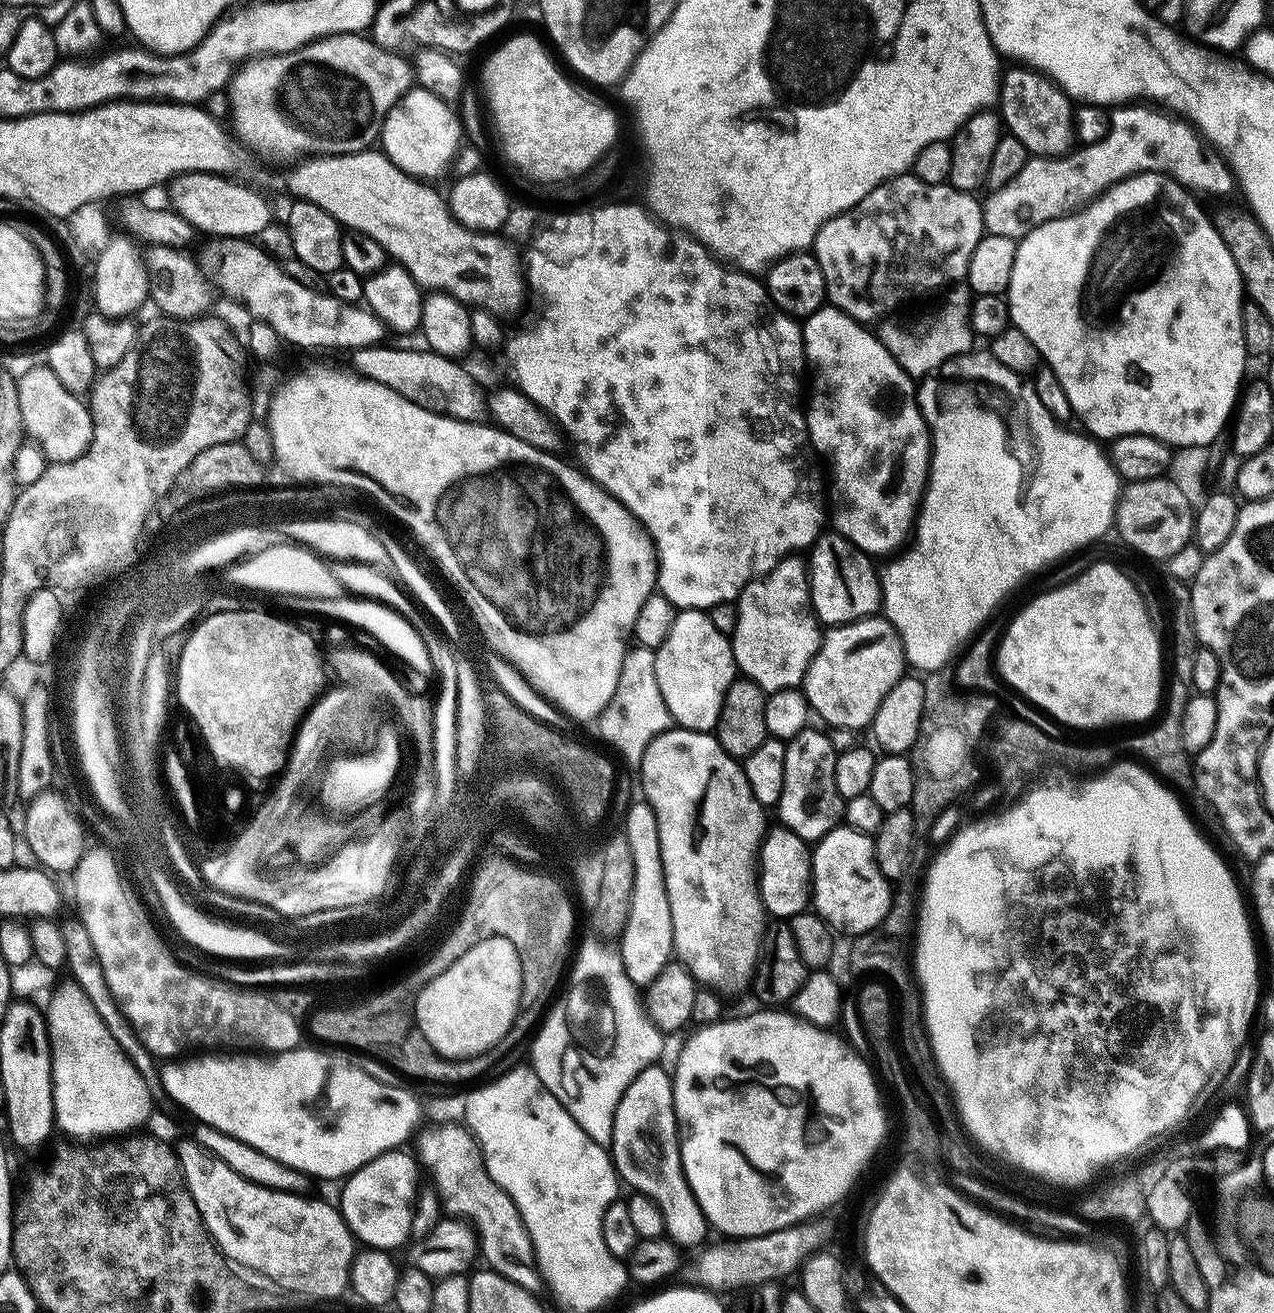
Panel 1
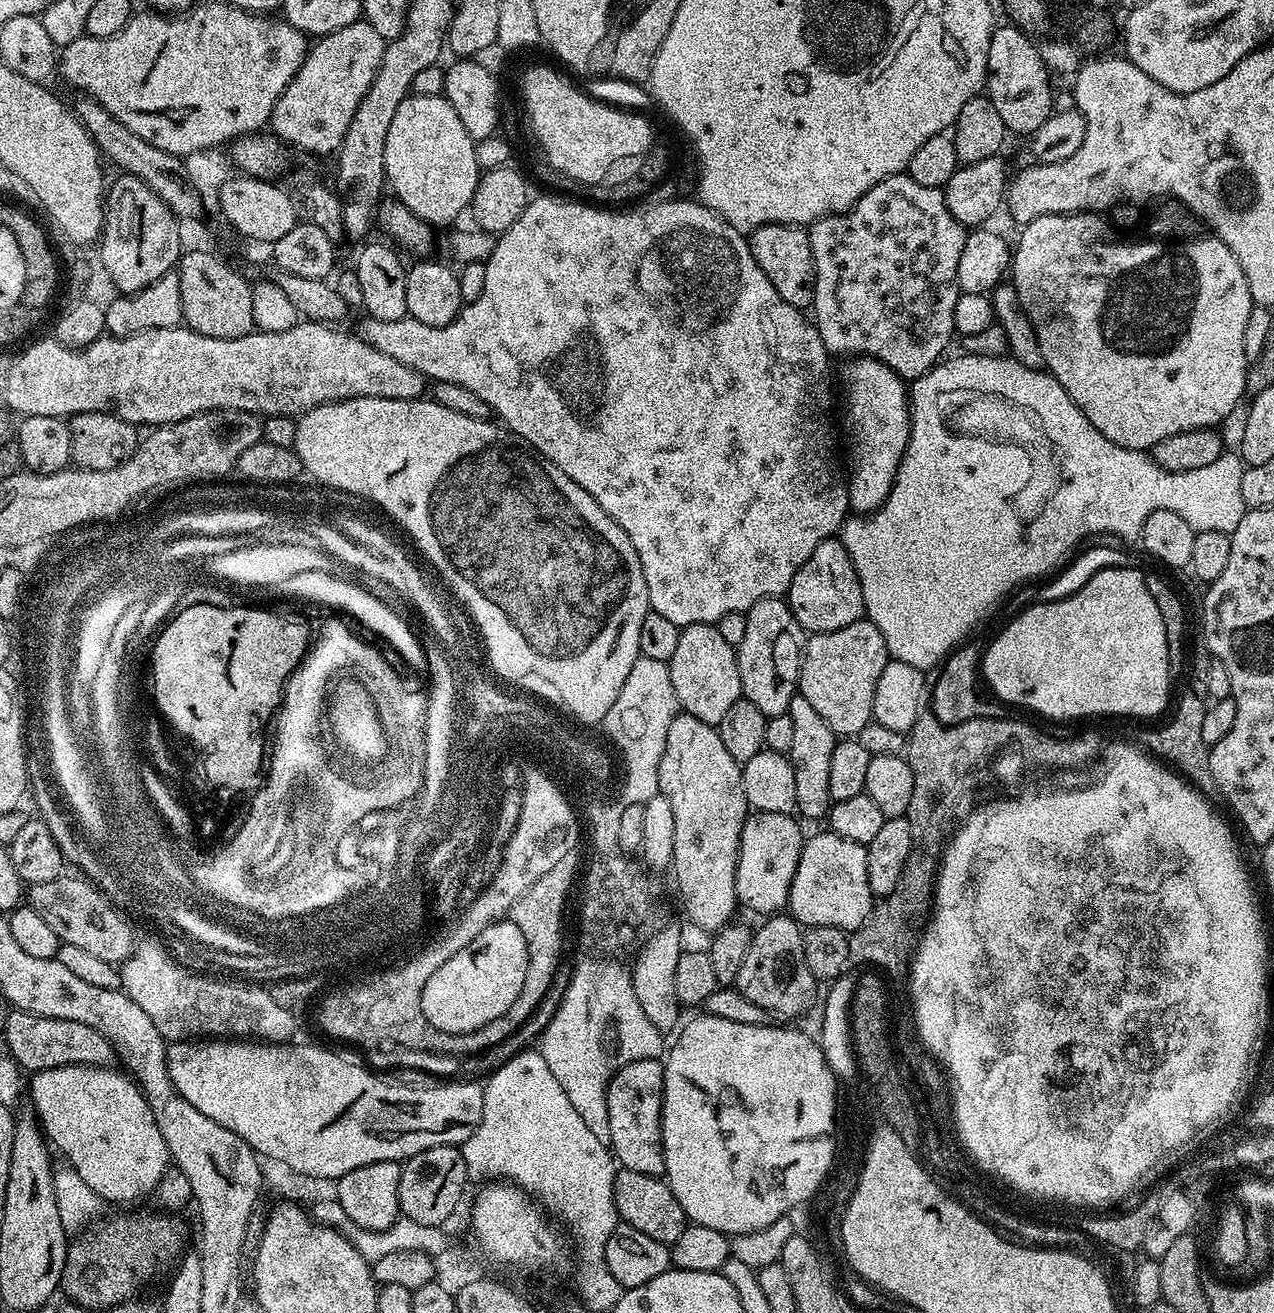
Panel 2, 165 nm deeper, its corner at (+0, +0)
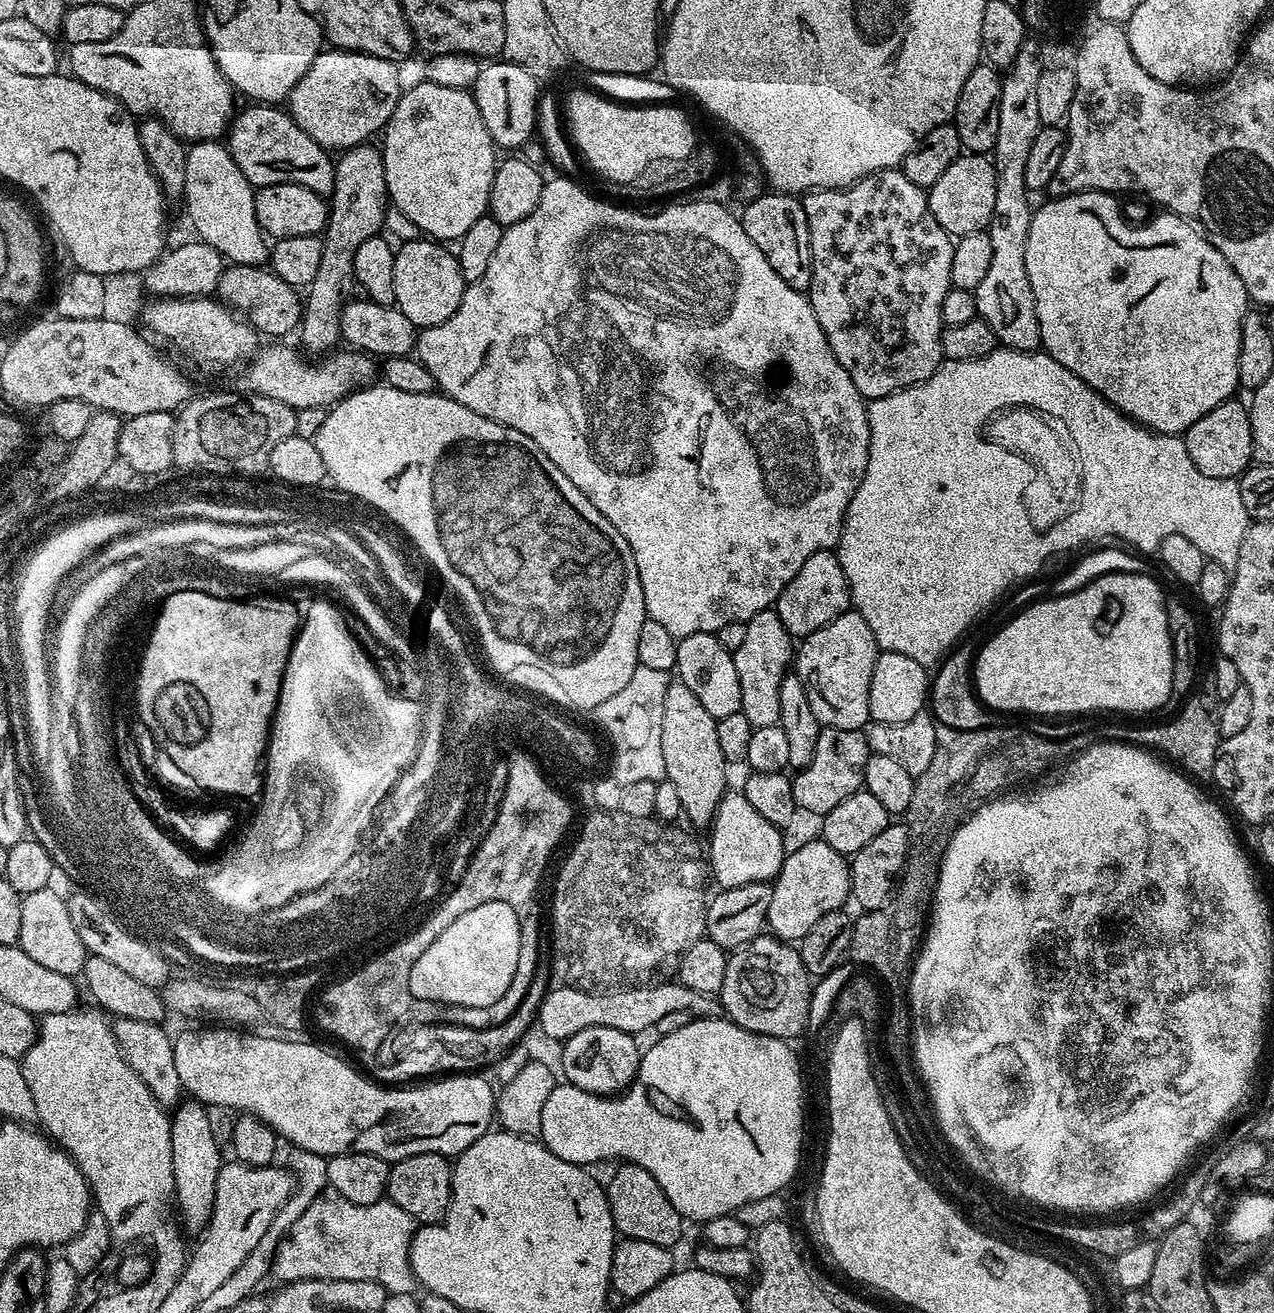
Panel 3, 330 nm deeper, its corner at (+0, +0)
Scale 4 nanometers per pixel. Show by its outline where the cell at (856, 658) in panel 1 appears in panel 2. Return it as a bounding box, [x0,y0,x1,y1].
[798,618,889,737]

